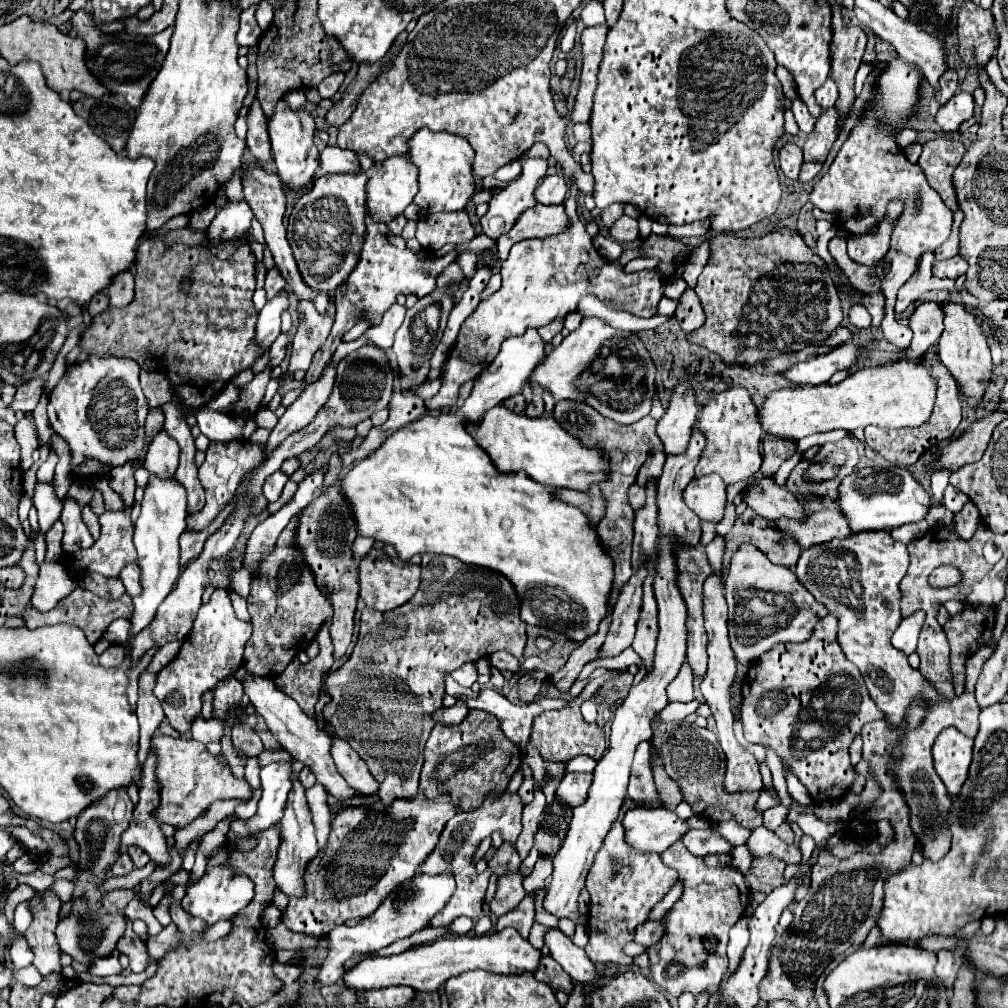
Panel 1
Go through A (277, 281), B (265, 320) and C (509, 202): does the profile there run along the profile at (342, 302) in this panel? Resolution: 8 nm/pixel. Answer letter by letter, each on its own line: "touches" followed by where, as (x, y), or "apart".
A: apart
B: apart
C: touches (489, 237)

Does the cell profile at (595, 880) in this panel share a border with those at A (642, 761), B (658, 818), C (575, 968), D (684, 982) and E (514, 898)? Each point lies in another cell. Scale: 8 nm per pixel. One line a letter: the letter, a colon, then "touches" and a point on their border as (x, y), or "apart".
A: touches (635, 799)
B: touches (625, 833)
C: touches (590, 959)
D: touches (669, 866)
E: apart

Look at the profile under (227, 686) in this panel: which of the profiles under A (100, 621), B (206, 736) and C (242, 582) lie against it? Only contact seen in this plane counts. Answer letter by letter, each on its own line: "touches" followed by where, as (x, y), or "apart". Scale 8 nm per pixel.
A: apart
B: touches (219, 716)
C: apart

